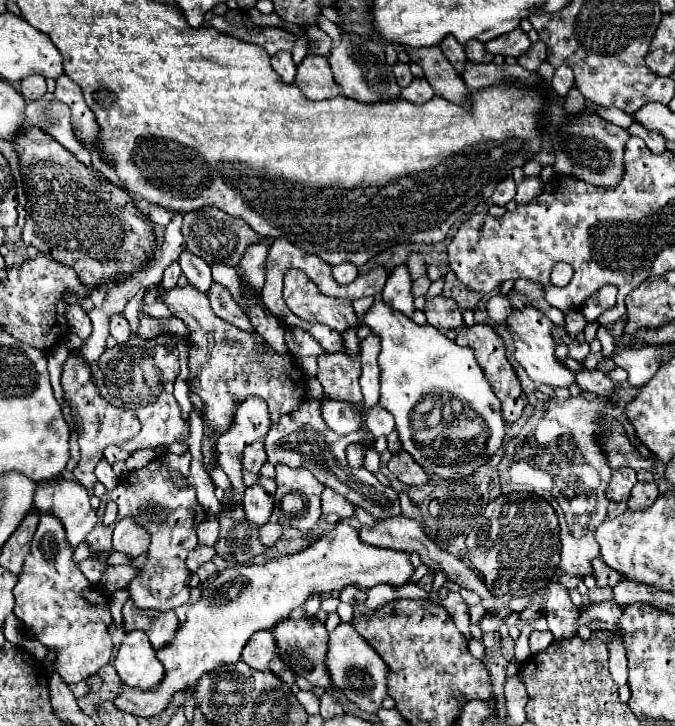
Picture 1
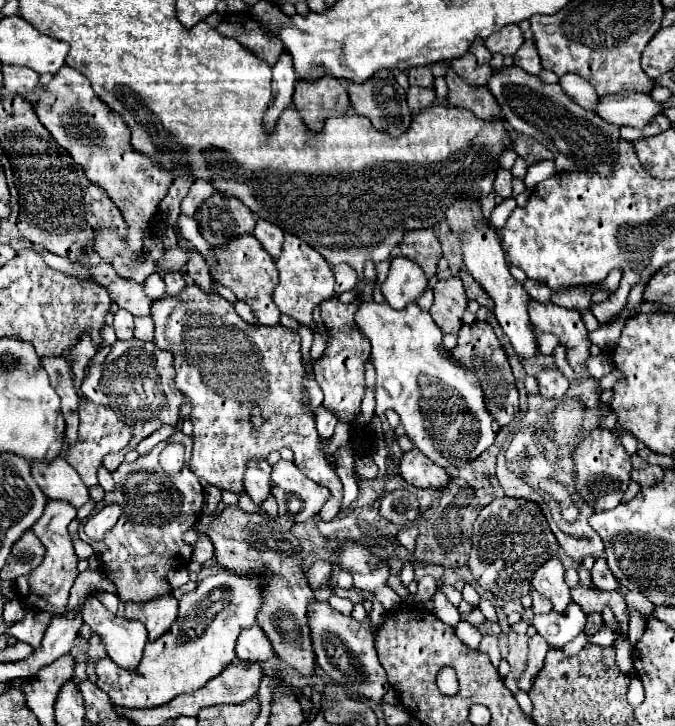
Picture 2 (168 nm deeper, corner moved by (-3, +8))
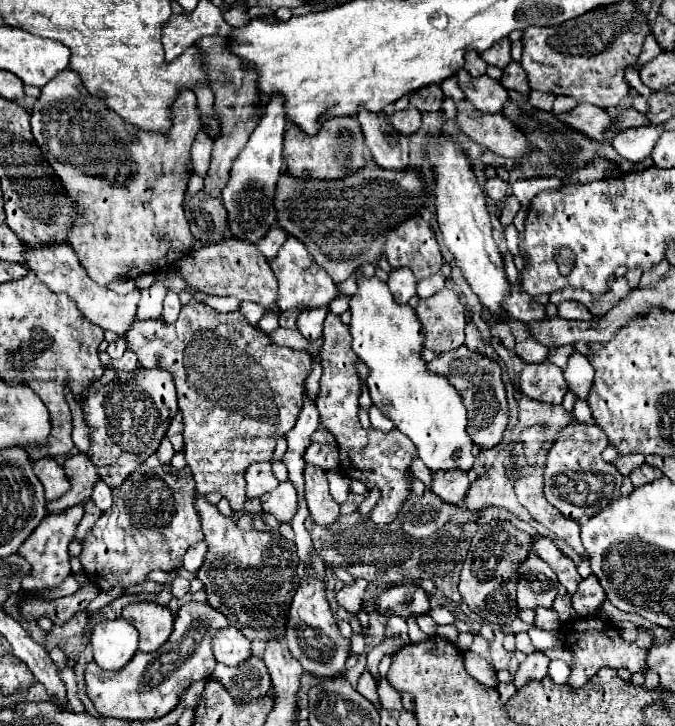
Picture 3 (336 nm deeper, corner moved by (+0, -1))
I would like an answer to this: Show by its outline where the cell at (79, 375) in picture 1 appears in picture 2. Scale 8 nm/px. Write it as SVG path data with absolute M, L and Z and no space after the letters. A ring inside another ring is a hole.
M86 398L80 400L80 430L78 440L66 450L66 462L80 474L84 486L92 488L98 484L98 468L102 466L102 458L110 452L118 452L128 446L132 438L132 428L128 428L124 422L118 420L118 416L106 408L106 406L94 406Z

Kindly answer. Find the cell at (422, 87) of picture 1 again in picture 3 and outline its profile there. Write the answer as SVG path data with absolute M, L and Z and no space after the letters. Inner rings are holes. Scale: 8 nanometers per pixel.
M415 107L395 111L391 115L391 123L393 123L393 127L397 127L397 131L411 135L411 133L419 131L419 127L421 127L421 111L417 111Z

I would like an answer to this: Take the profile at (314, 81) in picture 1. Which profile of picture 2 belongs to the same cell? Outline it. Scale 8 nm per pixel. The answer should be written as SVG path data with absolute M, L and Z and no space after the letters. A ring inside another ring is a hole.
M320 78L318 82L296 82L292 106L300 112L310 132L320 132L330 116L350 110L346 86L336 78Z

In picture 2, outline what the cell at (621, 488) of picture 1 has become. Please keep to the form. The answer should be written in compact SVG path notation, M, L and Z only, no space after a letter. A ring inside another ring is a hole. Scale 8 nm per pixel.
M596 428L588 436L582 438L582 442L572 452L574 458L574 486L580 498L594 508L594 512L612 510L620 504L624 490L630 482L630 470L632 462L630 456L624 452L624 448L616 440L616 432L606 428Z

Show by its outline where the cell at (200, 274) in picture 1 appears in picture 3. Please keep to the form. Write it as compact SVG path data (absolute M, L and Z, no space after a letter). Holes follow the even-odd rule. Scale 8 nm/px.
M241 301L239 311L243 313L243 317L247 317L247 319L249 319L249 323L251 323L251 325L257 325L257 323L259 323L259 319L261 319L261 315L265 313L265 309L263 309L261 305L251 303L251 301Z

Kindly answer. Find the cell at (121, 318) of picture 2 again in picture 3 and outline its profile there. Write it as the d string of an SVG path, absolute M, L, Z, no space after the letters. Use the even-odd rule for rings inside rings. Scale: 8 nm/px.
M119 337L117 341L109 343L107 353L111 355L111 359L119 359L119 357L123 355L123 351L125 351L125 349L127 349L127 341L125 341L125 337Z

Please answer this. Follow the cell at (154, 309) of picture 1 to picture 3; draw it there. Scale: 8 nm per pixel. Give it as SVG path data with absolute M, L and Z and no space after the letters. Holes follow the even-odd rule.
M61 243L57 247L49 247L49 249L29 249L27 251L27 265L37 273L37 277L51 291L67 293L77 303L81 313L89 321L97 323L101 329L111 329L119 337L123 337L129 331L129 327L133 325L137 303L139 303L139 291L133 291L129 295L117 295L115 291L111 291L107 287L99 287L97 283L93 283L93 279L87 275L75 249L69 243Z

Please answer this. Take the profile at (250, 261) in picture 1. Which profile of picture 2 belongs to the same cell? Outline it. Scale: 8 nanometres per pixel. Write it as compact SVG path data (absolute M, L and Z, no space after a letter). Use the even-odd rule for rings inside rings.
M260 218L252 234L260 240L260 244L264 246L264 250L266 250L274 260L280 256L282 240L284 240L284 232L282 232L276 224L266 222L266 220L262 220L262 218Z

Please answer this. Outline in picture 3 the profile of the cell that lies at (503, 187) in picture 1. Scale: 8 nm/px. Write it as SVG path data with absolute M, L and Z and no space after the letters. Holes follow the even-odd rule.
M491 177L485 183L485 191L493 201L503 201L509 193L509 185L501 177Z

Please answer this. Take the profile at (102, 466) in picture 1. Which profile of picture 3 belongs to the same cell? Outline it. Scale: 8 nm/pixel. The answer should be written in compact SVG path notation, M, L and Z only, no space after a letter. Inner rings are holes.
M97 481L97 485L93 487L91 499L95 501L95 505L97 505L101 511L107 511L107 509L111 507L111 489L109 489L103 481Z

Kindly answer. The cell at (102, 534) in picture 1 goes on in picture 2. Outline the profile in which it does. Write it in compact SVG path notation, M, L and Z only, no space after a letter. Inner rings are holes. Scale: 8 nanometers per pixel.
M176 432L170 440L160 442L136 462L122 462L120 468L114 472L116 490L108 492L100 504L118 504L122 508L122 516L116 526L106 532L104 540L90 540L84 534L84 522L80 522L80 538L94 548L96 556L102 558L102 570L106 578L116 586L116 596L122 602L146 602L170 594L170 586L166 582L168 570L188 562L192 556L192 548L182 542L182 534L198 522L202 514L204 494L198 478L190 472L188 462L176 476L168 476L160 468L158 454L170 442L184 444L186 458L190 458L192 438Z

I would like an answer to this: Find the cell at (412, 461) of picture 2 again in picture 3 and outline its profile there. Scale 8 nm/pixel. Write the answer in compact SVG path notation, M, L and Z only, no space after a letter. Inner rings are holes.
M431 471L431 477L429 491L447 503L459 503L469 489L469 477L461 471Z

